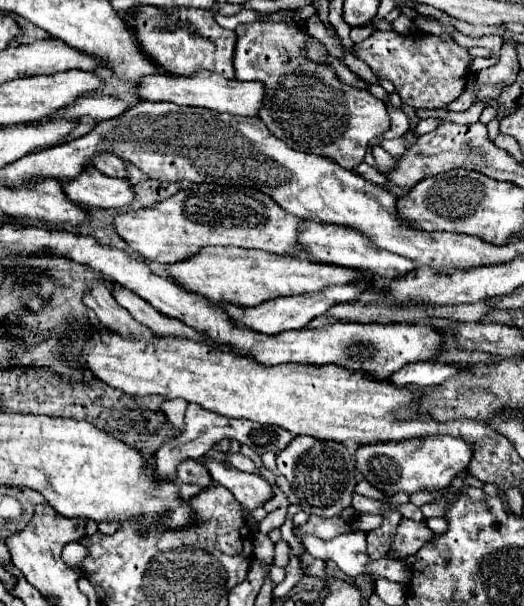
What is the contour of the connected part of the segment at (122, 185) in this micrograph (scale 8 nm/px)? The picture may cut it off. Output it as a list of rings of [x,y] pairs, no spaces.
[[[88,170],[88,174],[82,174],[74,180],[62,180],[66,194],[86,206],[88,210],[94,208],[124,208],[134,202],[136,192],[132,190],[128,180],[108,178],[102,172]]]

